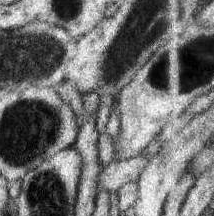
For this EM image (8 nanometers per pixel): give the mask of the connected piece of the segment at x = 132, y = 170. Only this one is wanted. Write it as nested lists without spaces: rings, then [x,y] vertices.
[[[152,150],[142,152],[137,158],[131,160],[113,161],[107,168],[101,168],[97,180],[97,192],[117,192],[127,182],[135,182],[143,172],[151,157]]]

